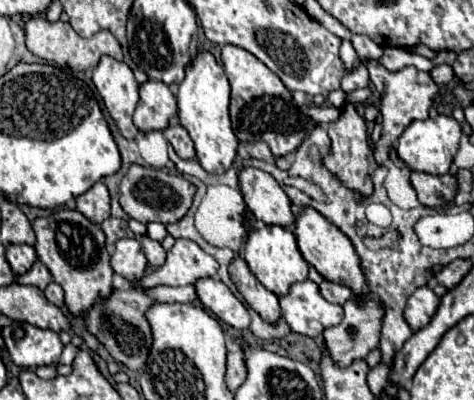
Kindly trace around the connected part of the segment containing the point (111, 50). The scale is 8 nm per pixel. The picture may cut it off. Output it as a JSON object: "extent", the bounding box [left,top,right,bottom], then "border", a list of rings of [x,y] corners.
{"extent":[26,16,122,72],"border":[[[36,16],[26,22],[26,46],[38,58],[42,58],[46,62],[54,62],[58,66],[68,66],[74,72],[84,72],[88,68],[94,68],[98,64],[100,56],[104,56],[104,54],[108,54],[116,60],[122,60],[122,48],[108,30],[100,30],[92,38],[82,38],[72,30],[72,26],[68,22],[58,20],[54,24],[50,24],[44,16]]]}

